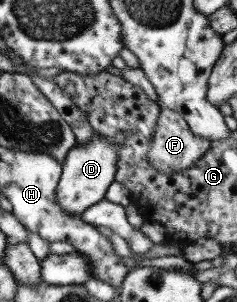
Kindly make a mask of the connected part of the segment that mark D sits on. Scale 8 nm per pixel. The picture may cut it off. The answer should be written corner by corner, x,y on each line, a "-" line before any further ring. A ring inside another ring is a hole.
94,131
91,141
83,147
73,147
62,163
62,174
56,189
56,200
64,212
80,216
91,205
99,203
106,196
108,187
117,173
118,153
115,143

